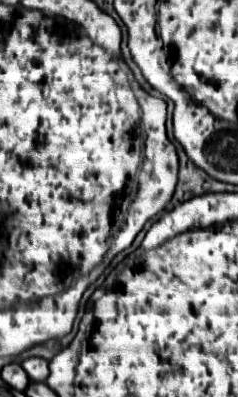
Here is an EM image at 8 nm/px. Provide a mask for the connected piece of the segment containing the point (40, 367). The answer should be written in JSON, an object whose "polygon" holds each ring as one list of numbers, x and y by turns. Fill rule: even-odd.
{"polygon":[[30,357,22,361,22,369,28,373,30,381,44,381,48,377,48,361,40,357]]}

